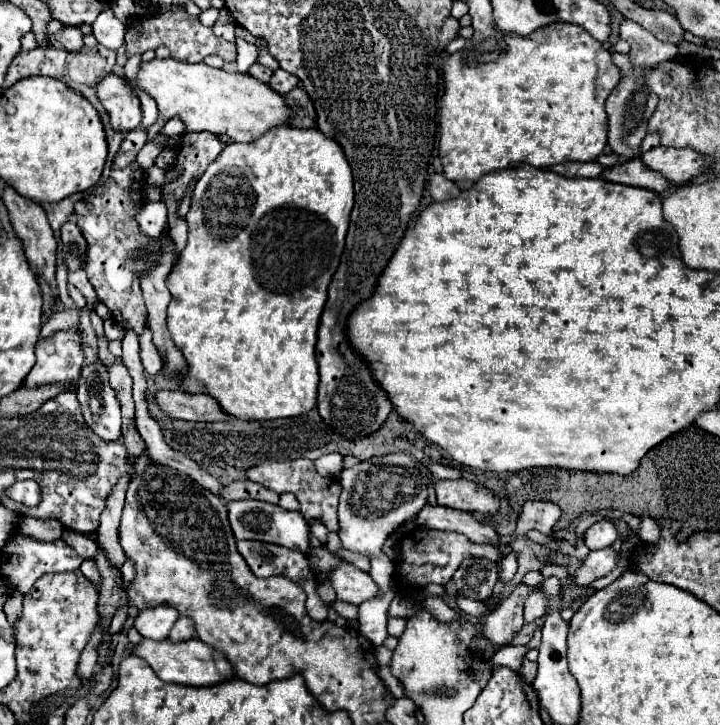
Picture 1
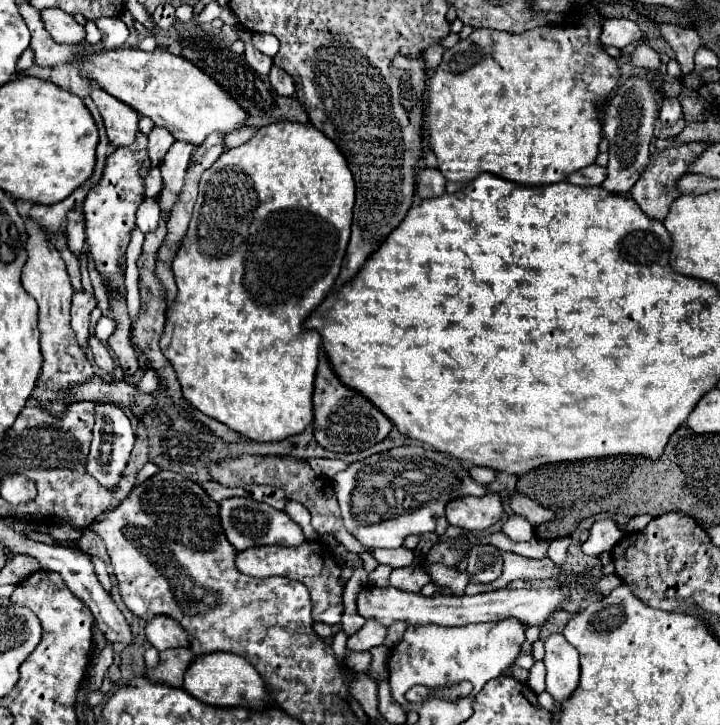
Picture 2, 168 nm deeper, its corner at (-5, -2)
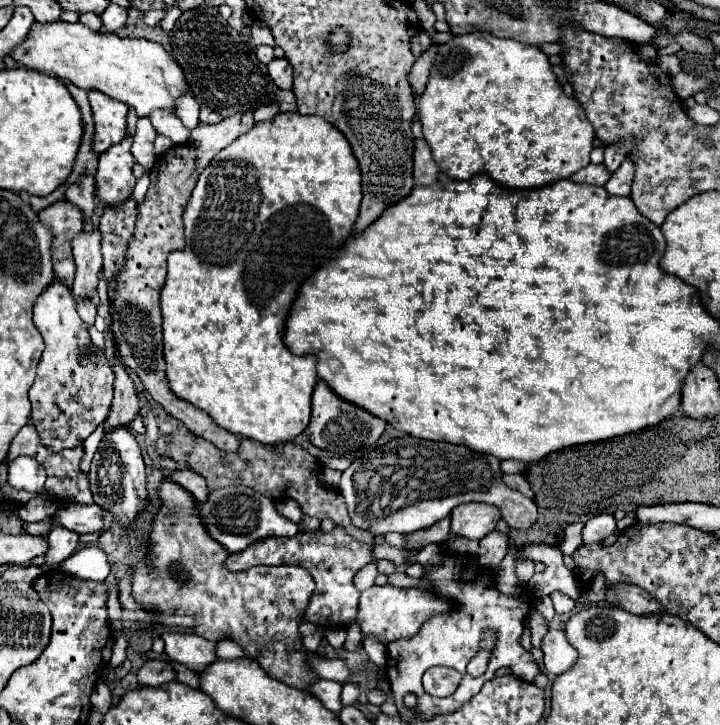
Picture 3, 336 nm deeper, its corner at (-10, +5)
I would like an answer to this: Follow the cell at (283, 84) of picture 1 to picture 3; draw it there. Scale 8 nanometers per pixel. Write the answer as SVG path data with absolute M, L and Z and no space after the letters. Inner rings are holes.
M274 58L268 64L268 74L278 88L282 88L282 90L292 88L292 68L290 68L286 58Z

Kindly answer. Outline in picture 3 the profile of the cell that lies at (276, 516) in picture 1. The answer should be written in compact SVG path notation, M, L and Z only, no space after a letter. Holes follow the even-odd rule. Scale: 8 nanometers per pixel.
M230 486L230 488L218 488L212 490L208 500L200 506L200 520L204 522L204 528L220 546L232 552L240 552L248 548L252 542L258 542L266 536L294 536L298 534L298 526L284 516L280 516L274 508L274 502L260 492L246 488L246 486Z

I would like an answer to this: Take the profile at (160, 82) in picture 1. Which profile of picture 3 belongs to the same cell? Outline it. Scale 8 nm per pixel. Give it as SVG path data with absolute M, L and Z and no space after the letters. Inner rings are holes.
M34 22L28 38L22 42L22 46L16 46L10 56L26 68L56 78L66 78L78 88L104 92L106 96L134 108L138 116L148 116L152 110L174 112L176 98L182 90L188 90L182 68L160 44L144 38L120 38L106 30L94 32L80 22Z

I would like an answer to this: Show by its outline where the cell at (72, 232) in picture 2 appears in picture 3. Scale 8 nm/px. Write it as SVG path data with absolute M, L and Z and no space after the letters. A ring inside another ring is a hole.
M86 172L66 190L66 198L70 202L74 202L86 218L90 218L92 210L94 210L94 188L96 188L94 176L90 172Z

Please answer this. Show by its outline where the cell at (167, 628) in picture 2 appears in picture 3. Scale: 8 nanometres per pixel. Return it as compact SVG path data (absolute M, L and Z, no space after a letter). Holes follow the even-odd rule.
M166 632L162 640L166 642L166 654L196 674L202 674L202 670L218 660L216 644L194 632Z

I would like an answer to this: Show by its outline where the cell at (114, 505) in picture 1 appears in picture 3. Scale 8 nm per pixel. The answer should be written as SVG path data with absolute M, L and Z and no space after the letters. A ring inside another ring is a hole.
M74 296L74 300L76 300L76 308L78 308L78 314L84 320L84 324L86 326L92 326L94 324L94 318L96 318L96 306L90 300L80 302L80 298L76 298L76 296Z

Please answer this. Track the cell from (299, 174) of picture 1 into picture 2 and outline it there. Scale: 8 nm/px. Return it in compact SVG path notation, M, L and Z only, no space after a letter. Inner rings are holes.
M273 123L257 129L257 133L243 143L241 147L225 151L201 177L199 197L193 209L193 217L187 229L187 235L177 251L173 261L173 275L177 283L177 299L171 309L167 309L165 333L161 337L161 351L173 363L179 377L183 397L201 413L225 423L233 431L255 439L255 441L281 441L283 437L301 433L307 425L313 423L313 383L317 369L317 353L321 347L321 335L315 329L305 329L307 317L317 311L317 307L331 293L331 287L339 275L343 255L351 231L351 215L355 205L355 181L347 169L347 161L339 153L337 145L325 137L313 125L301 123Z

